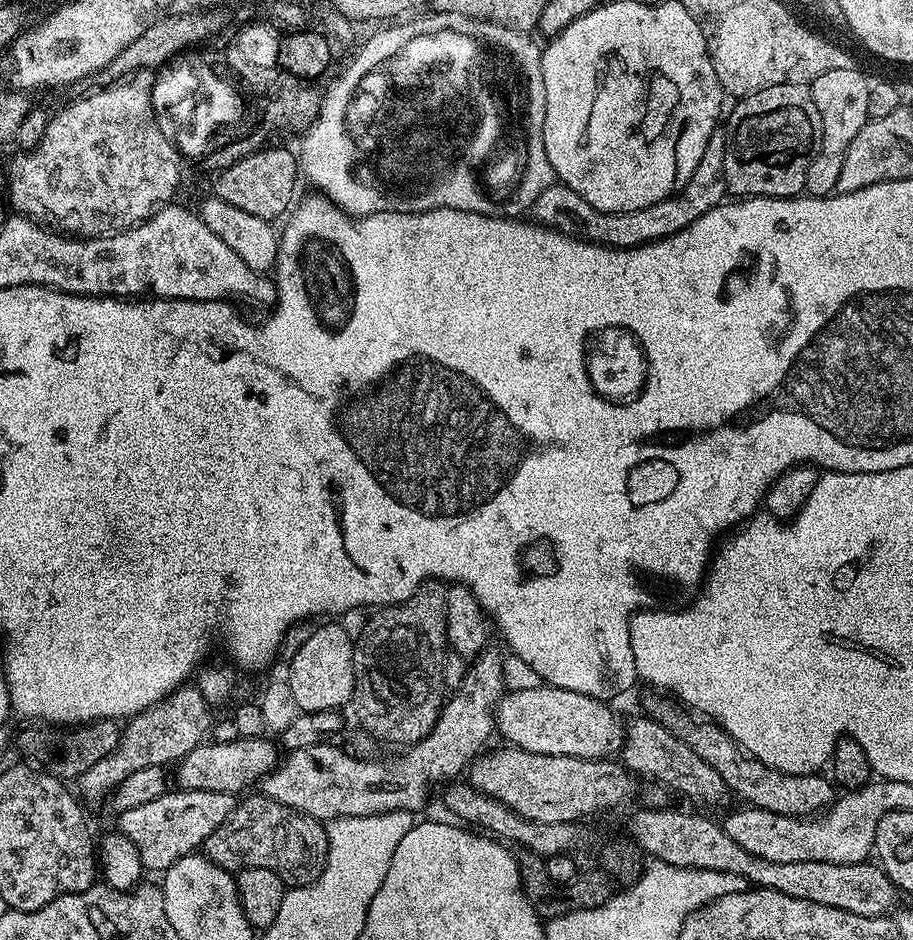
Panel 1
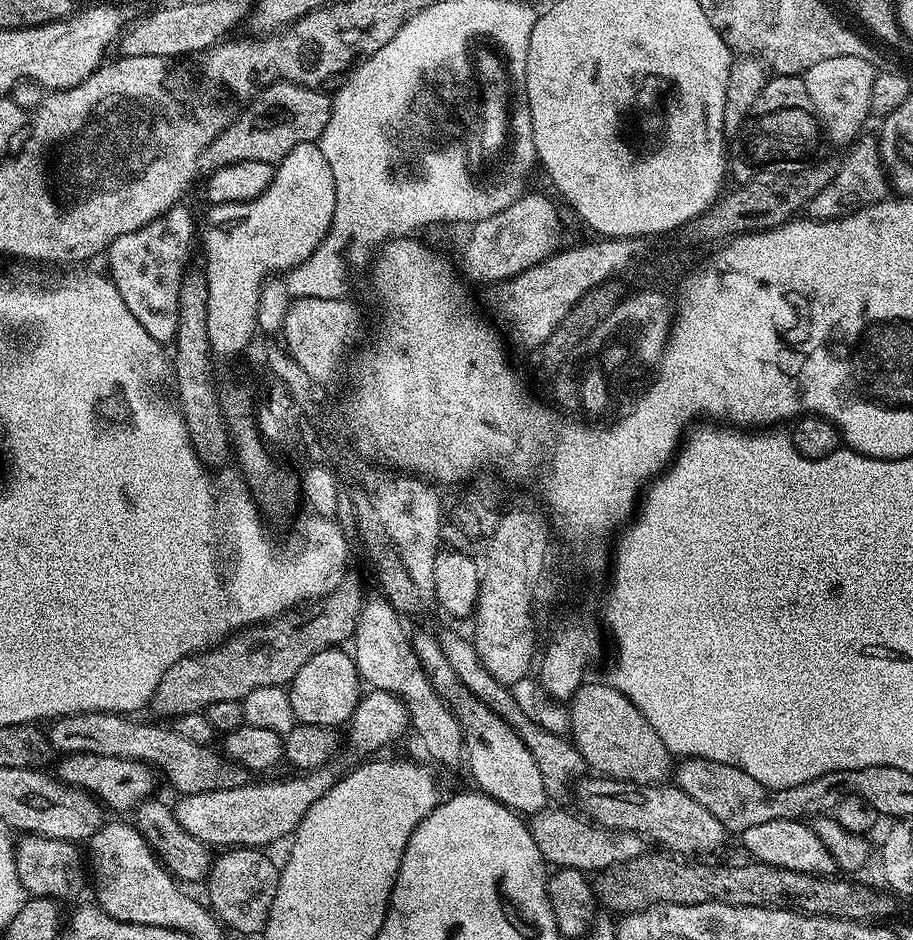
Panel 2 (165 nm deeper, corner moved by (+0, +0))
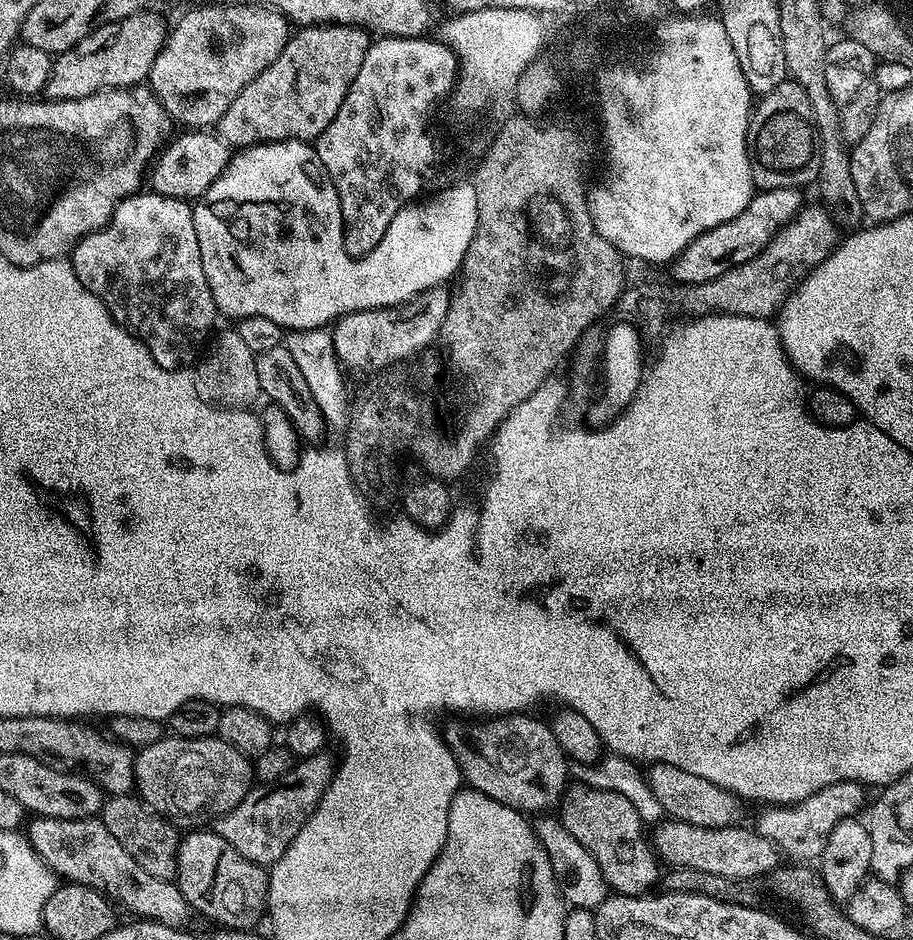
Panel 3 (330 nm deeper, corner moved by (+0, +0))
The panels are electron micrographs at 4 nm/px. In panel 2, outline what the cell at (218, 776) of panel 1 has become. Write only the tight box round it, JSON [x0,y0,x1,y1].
[54,752,158,813]

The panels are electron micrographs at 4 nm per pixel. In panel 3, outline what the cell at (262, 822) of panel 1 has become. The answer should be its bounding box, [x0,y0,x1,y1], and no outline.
[98,795,178,880]

